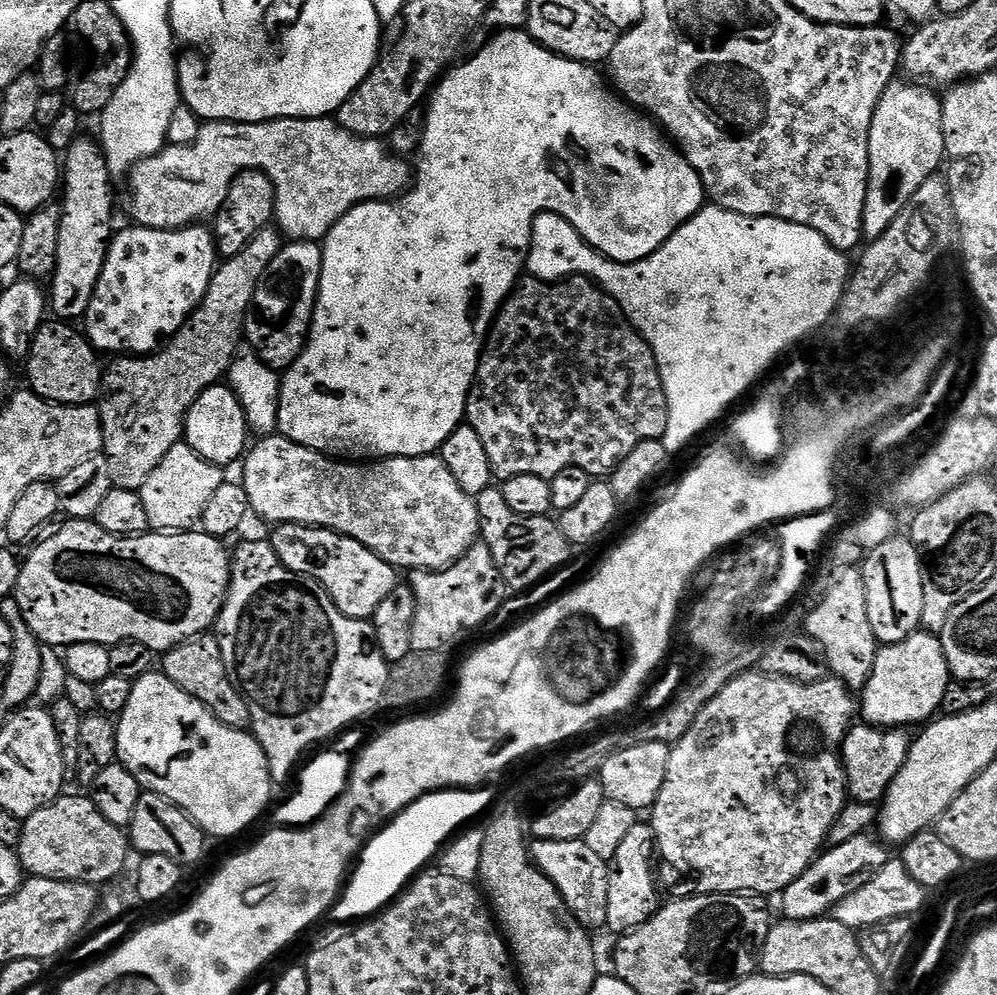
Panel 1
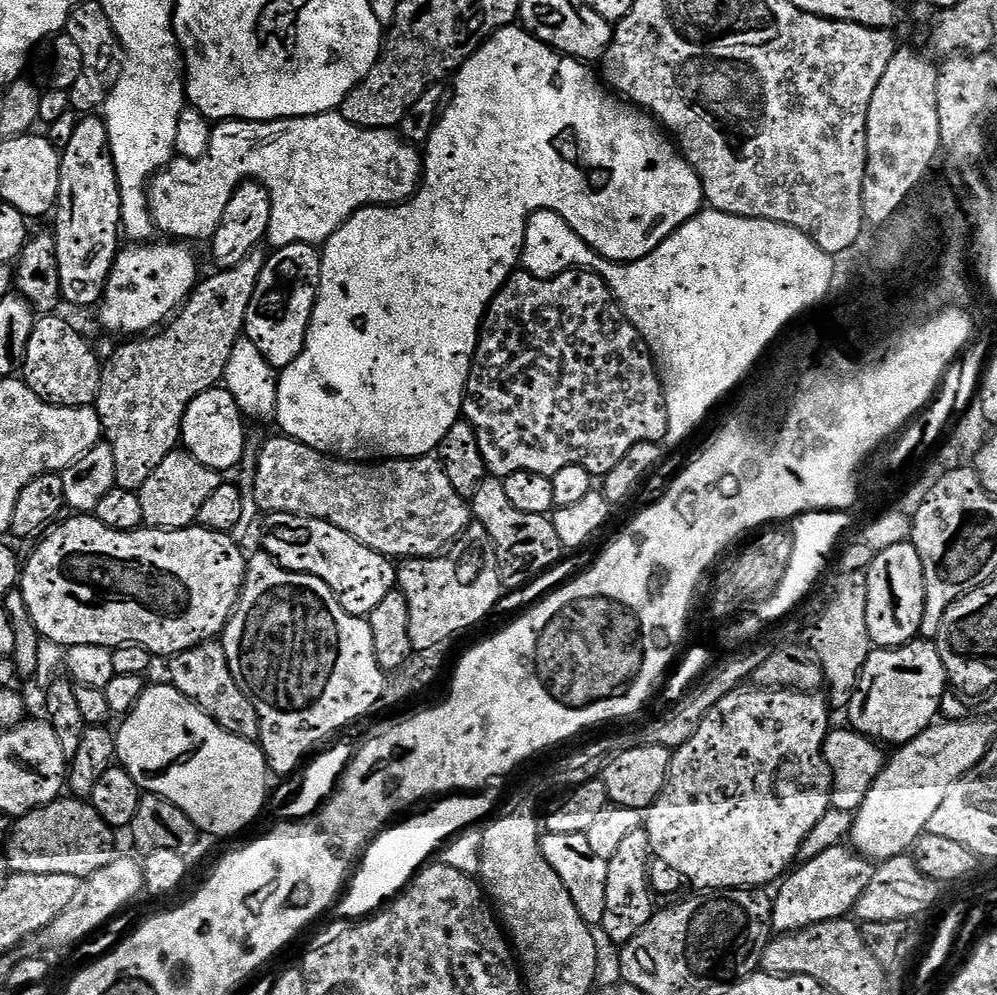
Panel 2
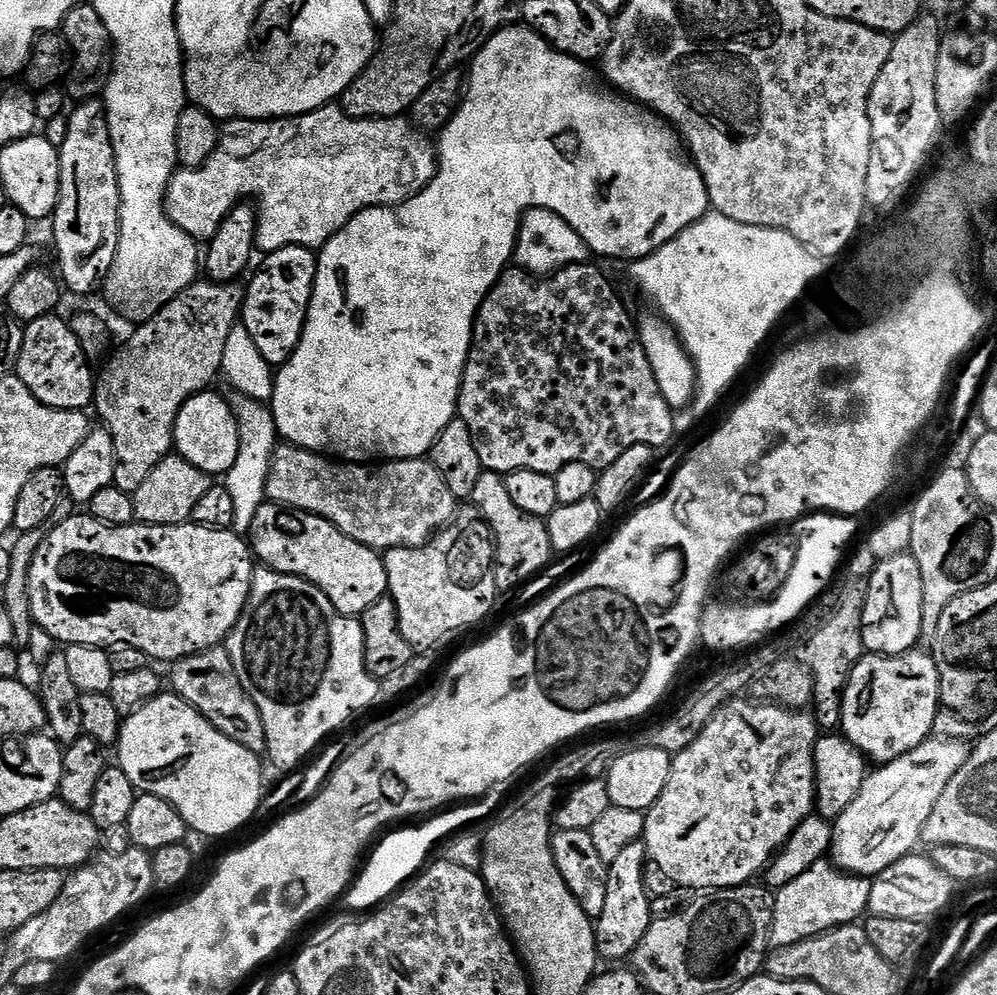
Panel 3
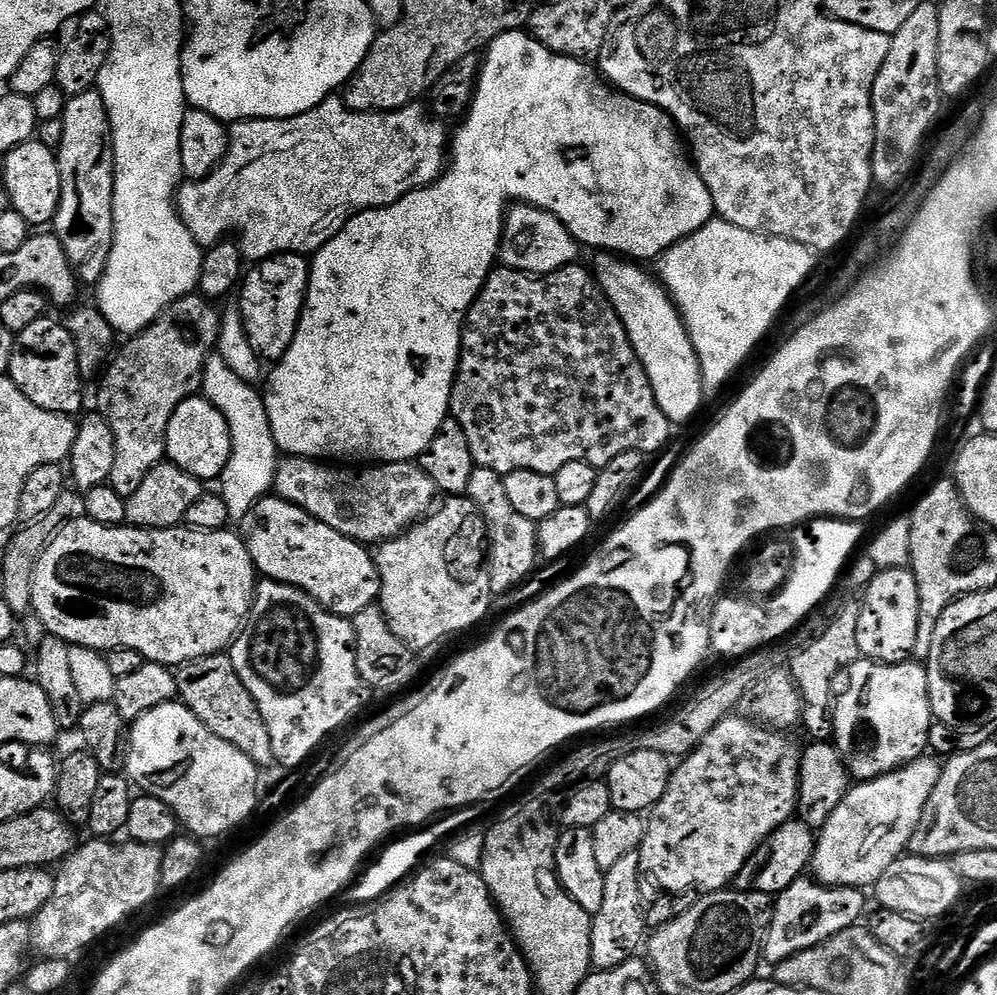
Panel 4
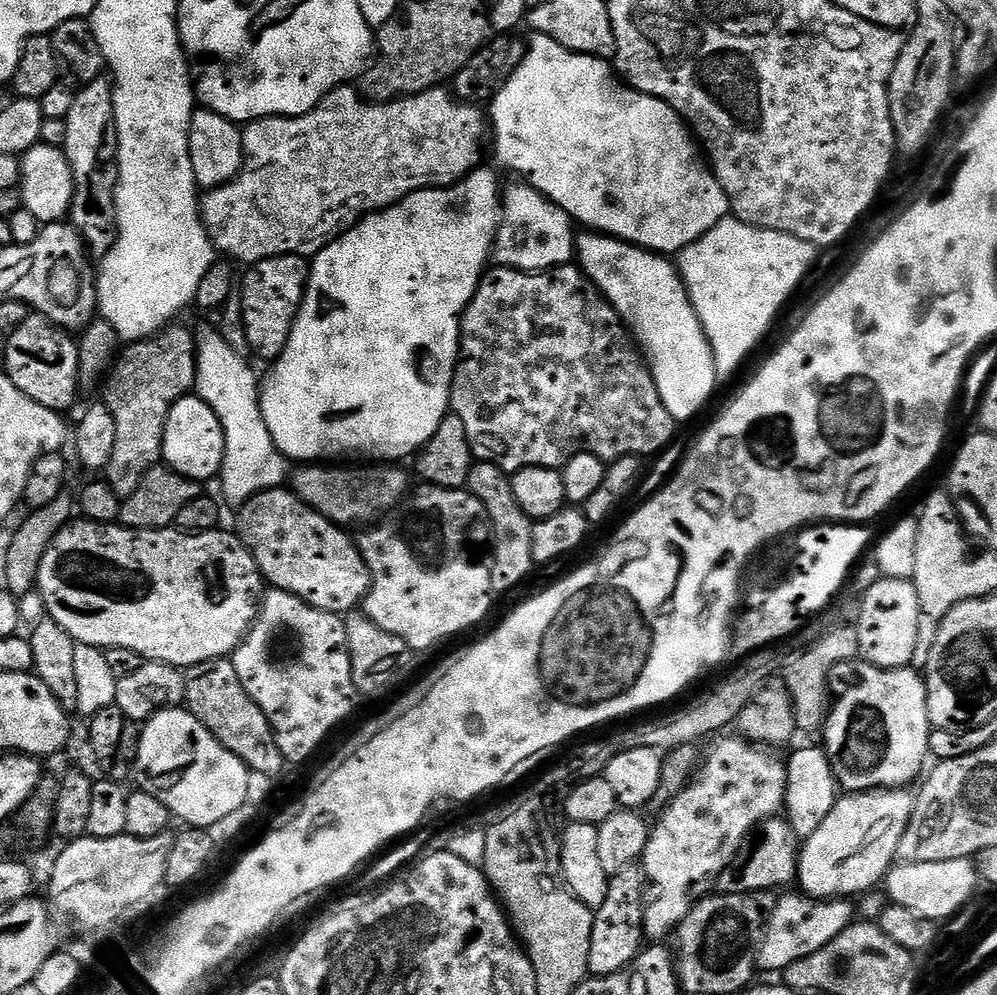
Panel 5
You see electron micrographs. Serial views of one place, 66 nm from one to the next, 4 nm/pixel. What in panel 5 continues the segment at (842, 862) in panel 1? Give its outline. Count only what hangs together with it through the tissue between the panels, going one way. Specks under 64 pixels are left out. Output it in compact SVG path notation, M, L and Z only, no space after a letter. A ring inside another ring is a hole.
M795 894L777 899L772 906L772 917L768 920L768 929L764 932L764 941L754 953L757 969L762 973L783 973L786 966L822 950L842 930L853 923L854 904L851 899L814 900L810 896Z

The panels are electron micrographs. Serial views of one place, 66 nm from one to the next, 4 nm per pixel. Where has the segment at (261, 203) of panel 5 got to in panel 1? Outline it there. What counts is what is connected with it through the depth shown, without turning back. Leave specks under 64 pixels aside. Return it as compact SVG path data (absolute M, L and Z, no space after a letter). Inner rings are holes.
M317 118L315 120L264 120L260 124L237 124L235 122L208 122L201 127L198 138L190 146L166 146L158 154L138 162L127 177L128 183L128 208L137 225L141 228L157 228L158 230L170 230L171 228L186 228L189 224L208 222L220 211L222 202L226 202L230 186L239 172L246 170L258 170L274 182L276 191L275 223L281 233L292 242L320 242L327 236L330 229L344 217L350 210L357 208L359 204L369 204L371 200L391 200L409 191L414 180L414 172L409 161L403 156L396 155L391 147L383 139L370 136L355 136L350 130L346 130L337 124L332 118Z

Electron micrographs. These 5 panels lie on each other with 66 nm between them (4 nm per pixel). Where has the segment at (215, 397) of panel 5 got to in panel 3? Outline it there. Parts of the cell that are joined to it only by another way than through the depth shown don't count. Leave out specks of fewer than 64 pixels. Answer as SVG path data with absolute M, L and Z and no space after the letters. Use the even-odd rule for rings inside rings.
M237 395L235 399L231 401L231 406L238 422L238 458L232 469L223 477L222 483L230 490L230 498L234 502L234 522L231 531L238 536L247 537L252 530L254 514L258 514L260 507L266 503L266 478L272 455L278 447L278 433L271 407L241 395Z

